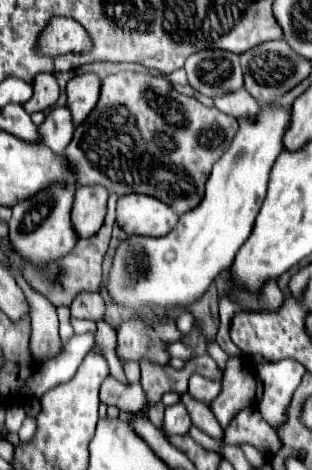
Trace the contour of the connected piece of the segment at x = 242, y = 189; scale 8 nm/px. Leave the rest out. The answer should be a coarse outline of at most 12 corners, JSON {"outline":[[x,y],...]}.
{"outline":[[290,109],[238,117],[198,209],[128,237],[106,291],[164,311],[200,299],[262,207]]}

